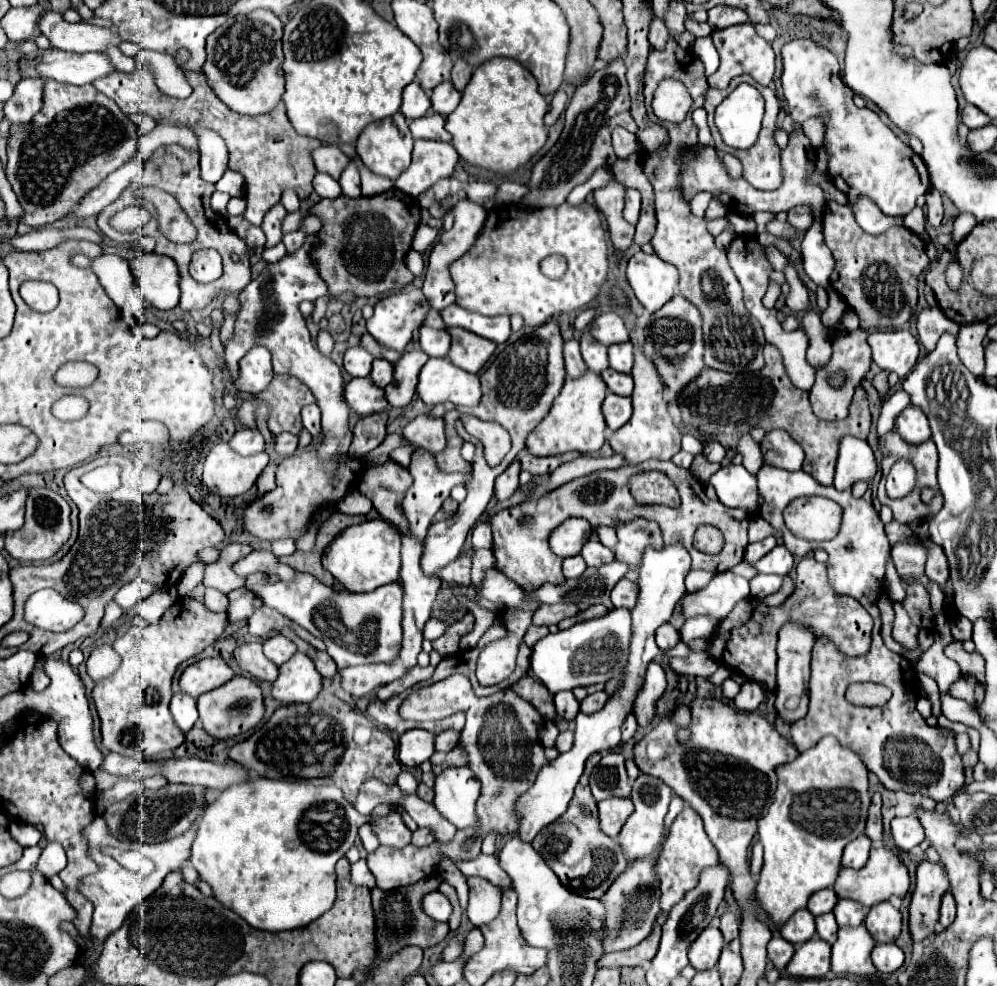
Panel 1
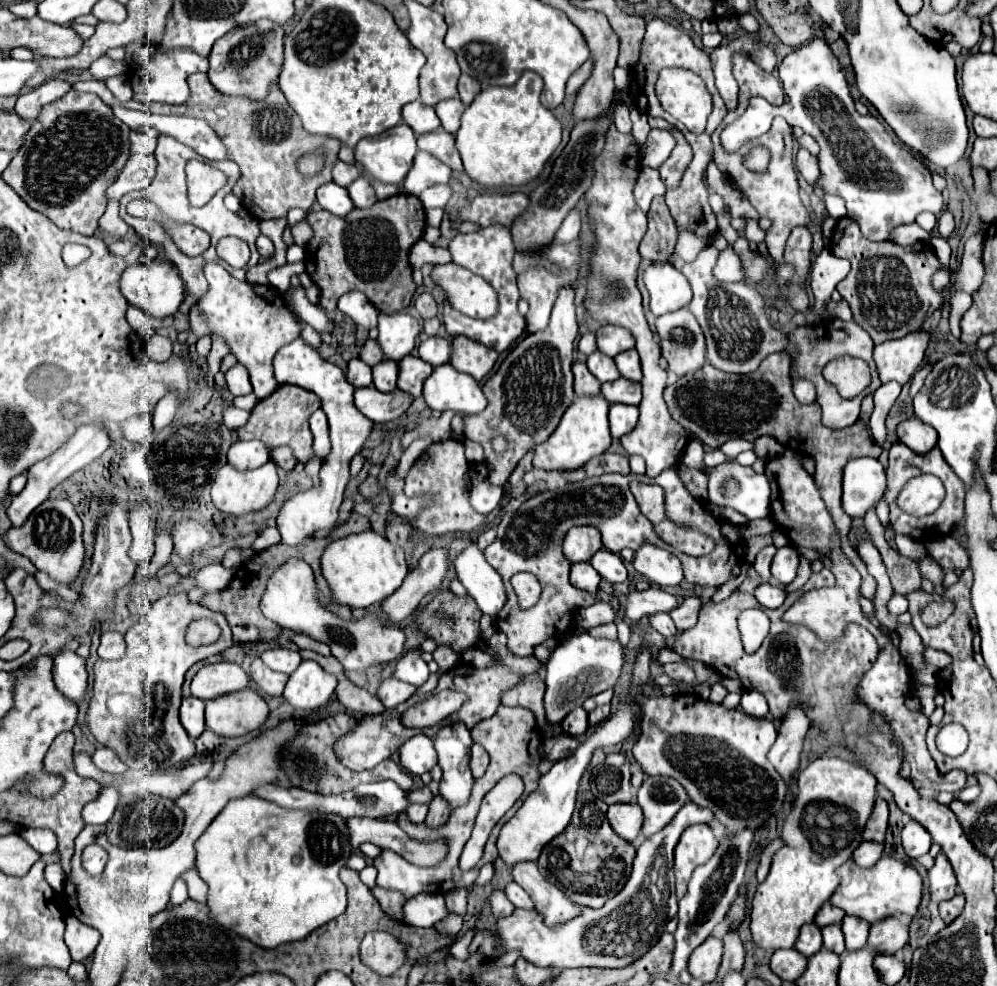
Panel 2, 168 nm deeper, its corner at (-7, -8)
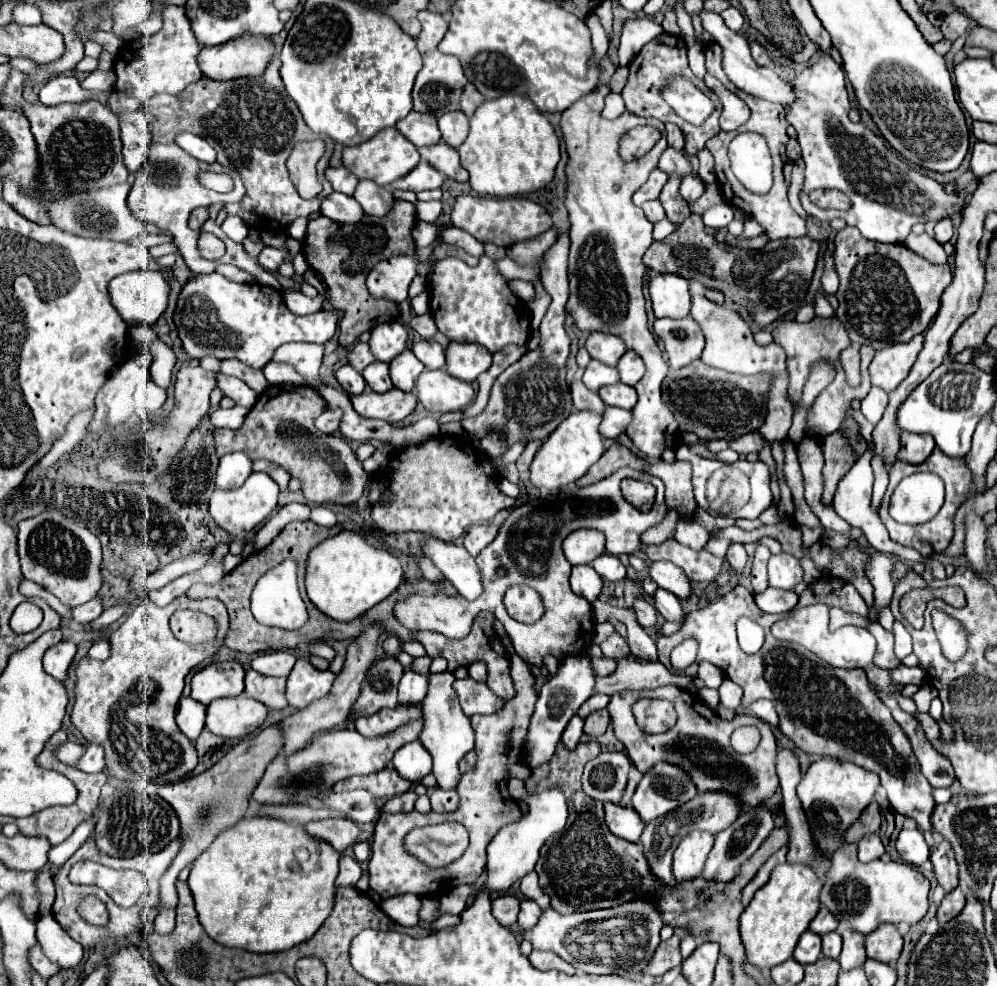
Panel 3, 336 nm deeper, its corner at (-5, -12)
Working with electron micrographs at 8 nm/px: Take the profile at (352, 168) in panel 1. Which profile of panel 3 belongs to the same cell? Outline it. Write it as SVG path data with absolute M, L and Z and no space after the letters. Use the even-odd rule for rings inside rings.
M361 180L353 198L361 204L365 214L373 214L373 216L385 216L385 212L389 212L389 208L395 202L391 188L381 188L371 180Z

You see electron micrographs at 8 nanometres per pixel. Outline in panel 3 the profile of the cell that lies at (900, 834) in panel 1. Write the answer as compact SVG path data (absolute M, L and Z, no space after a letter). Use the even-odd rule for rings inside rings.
M917 828L901 830L897 838L897 852L907 864L913 864L913 866L921 866L923 862L929 860L929 848L923 840L921 830Z

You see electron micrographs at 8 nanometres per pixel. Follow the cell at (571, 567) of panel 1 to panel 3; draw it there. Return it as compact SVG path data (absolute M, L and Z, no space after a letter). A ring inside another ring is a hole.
M573 566L571 590L577 596L585 598L587 602L593 602L601 594L601 588L603 588L603 580L601 576L597 576L597 572L591 566Z

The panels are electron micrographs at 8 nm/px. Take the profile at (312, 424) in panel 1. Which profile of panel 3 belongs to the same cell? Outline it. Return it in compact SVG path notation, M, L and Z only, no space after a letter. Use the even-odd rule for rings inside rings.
M325 410L319 418L315 418L315 426L323 434L335 434L339 420L341 420L341 412L329 412L329 410Z

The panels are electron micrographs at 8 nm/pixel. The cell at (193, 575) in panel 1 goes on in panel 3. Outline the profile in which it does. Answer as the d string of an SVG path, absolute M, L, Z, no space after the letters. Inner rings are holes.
M253 472L243 486L233 488L233 490L215 490L211 494L209 500L209 512L215 518L215 522L233 534L235 542L229 546L229 552L235 556L241 556L243 552L243 538L247 536L247 532L251 532L257 524L265 522L265 518L277 508L277 496L279 496L279 486L275 484L275 480L265 474L265 472Z

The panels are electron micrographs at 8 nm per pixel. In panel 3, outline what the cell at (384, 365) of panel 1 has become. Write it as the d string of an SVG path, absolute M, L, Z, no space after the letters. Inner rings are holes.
M373 362L369 364L369 368L363 370L363 378L367 382L367 386L375 392L387 392L393 388L391 376L389 376L389 364L385 362Z

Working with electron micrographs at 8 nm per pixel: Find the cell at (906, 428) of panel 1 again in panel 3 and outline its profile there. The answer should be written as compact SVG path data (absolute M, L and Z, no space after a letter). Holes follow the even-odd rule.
M901 432L901 448L897 456L909 464L921 464L931 456L933 448L935 448L935 440L931 434Z

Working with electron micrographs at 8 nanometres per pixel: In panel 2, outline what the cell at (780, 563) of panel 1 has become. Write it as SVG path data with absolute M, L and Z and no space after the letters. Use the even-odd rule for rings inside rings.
M783 546L777 550L773 564L771 564L771 574L777 578L781 584L791 584L799 566L799 554L795 552L793 546Z

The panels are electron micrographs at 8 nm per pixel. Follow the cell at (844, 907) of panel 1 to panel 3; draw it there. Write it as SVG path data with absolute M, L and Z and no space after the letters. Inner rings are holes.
M839 930L841 938L843 938L843 950L839 954L839 964L841 970L849 970L849 968L857 968L863 966L863 962L867 960L865 956L865 936L861 932L855 930Z

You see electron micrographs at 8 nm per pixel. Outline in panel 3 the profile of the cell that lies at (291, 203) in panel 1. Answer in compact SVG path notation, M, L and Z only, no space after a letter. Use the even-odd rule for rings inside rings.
M295 218L289 224L289 228L287 228L289 236L291 238L297 238L297 240L303 240L305 238L305 230L307 230L307 218Z

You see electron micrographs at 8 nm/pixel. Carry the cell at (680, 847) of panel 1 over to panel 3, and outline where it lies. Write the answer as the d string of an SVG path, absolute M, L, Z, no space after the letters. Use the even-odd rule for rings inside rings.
M693 830L689 832L689 836L685 836L675 854L673 854L673 876L675 880L687 882L693 880L701 874L701 868L707 860L707 854L713 848L713 834L709 832L701 832L701 830Z

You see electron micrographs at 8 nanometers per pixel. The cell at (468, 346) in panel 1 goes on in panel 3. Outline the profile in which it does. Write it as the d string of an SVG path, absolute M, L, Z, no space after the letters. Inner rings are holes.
M451 342L447 348L447 372L465 382L475 382L477 376L489 366L491 354L485 346Z

